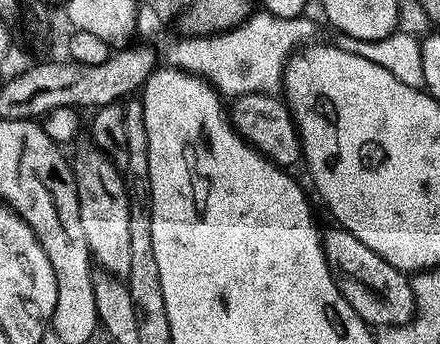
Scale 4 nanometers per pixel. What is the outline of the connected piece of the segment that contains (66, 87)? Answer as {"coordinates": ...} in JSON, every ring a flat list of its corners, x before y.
{"coordinates":[[143,46,120,47,98,62,79,62,75,59,60,61,60,104,74,110,89,108,96,110,101,106,116,103,133,91,142,89,147,78,156,69,154,52]]}

